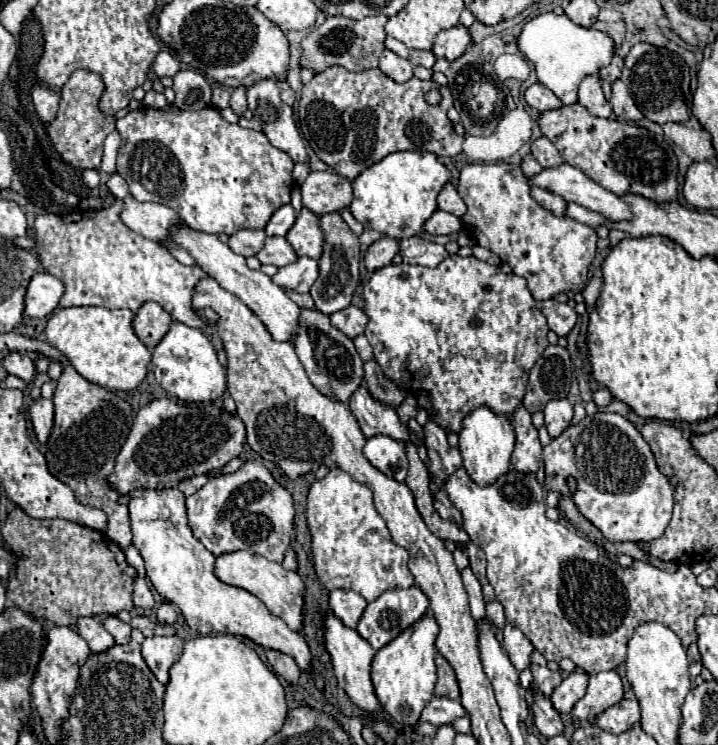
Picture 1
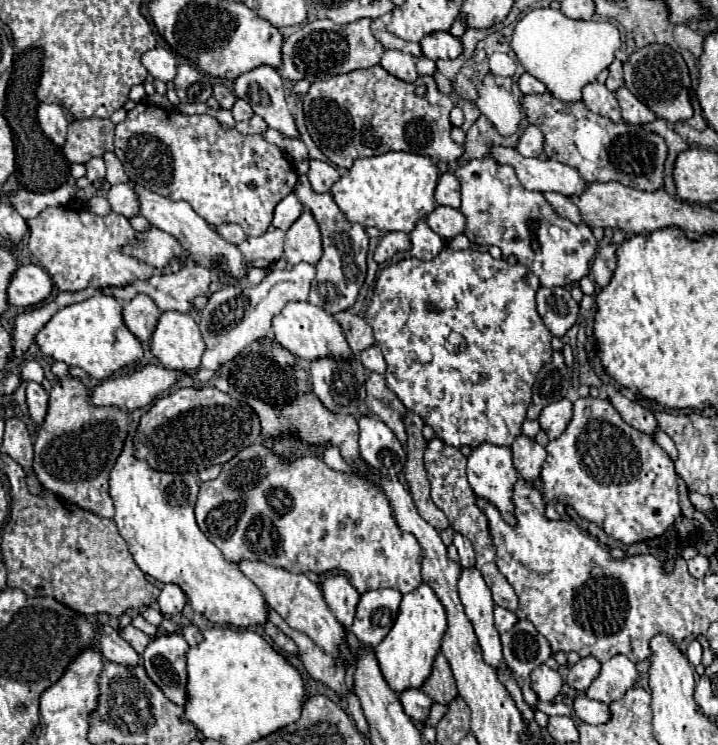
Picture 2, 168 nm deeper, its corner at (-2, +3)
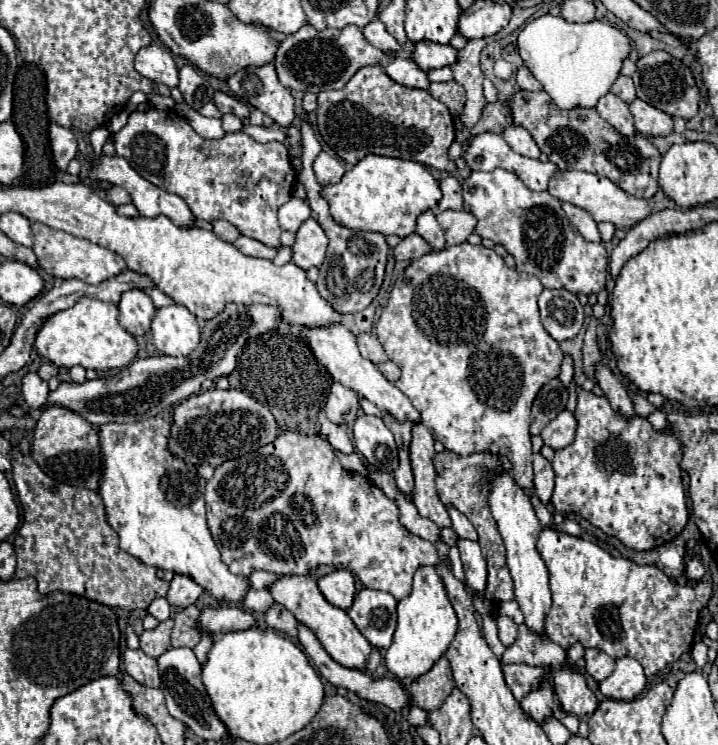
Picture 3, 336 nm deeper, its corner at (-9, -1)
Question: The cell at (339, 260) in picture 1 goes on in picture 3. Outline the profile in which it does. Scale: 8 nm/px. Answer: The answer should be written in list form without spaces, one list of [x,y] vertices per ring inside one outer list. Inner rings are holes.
[[[302,123],[300,131],[302,131],[302,163],[304,163],[304,167],[300,171],[300,181],[304,183],[304,187],[308,191],[310,209],[316,213],[316,219],[318,219],[320,227],[324,229],[324,233],[330,239],[328,251],[326,251],[326,259],[320,265],[320,277],[316,281],[316,287],[318,287],[320,295],[324,299],[328,299],[336,311],[340,311],[342,315],[352,315],[352,313],[358,313],[358,311],[366,309],[372,303],[372,299],[378,295],[380,285],[384,281],[384,269],[386,269],[390,247],[388,247],[386,237],[382,233],[352,231],[352,229],[346,229],[346,227],[338,225],[330,217],[328,203],[324,201],[324,197],[320,197],[322,185],[316,181],[314,171],[312,171],[312,161],[322,151],[322,147],[316,141],[310,125]]]

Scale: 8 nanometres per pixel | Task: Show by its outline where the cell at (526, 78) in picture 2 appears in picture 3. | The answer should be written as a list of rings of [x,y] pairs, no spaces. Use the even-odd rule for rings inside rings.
[[[524,65],[518,67],[518,71],[516,71],[516,83],[520,85],[520,89],[526,89],[526,91],[540,91],[542,89],[540,81]]]

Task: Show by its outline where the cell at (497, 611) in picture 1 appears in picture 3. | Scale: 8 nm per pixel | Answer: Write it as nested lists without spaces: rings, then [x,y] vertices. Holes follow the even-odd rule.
[[[500,615],[498,617],[498,633],[500,633],[500,641],[506,647],[510,647],[516,641],[516,637],[518,637],[518,625],[510,617]]]

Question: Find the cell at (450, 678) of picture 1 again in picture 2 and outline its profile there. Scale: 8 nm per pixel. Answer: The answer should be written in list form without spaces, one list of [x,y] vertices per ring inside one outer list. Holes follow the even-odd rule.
[[[443,653],[437,655],[437,659],[433,663],[433,671],[423,685],[423,693],[433,697],[433,701],[437,701],[437,703],[449,703],[457,697],[457,685],[455,685],[451,667]]]

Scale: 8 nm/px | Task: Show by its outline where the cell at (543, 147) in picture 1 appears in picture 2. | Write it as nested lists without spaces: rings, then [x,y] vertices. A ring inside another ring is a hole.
[[[529,125],[525,129],[525,133],[519,137],[517,151],[523,157],[539,157],[539,155],[543,155],[543,143],[545,143],[543,133],[535,125]]]

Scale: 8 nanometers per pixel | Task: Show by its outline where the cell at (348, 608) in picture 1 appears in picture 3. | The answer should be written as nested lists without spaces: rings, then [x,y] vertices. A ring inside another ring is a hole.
[[[336,569],[328,575],[322,575],[316,585],[326,601],[340,609],[348,609],[348,605],[352,605],[352,597],[356,595],[354,575],[346,569]]]

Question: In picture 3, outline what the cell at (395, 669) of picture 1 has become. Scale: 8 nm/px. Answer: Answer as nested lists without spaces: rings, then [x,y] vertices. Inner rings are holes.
[[[436,565],[418,567],[414,573],[412,593],[398,601],[398,625],[384,657],[388,671],[398,679],[416,679],[424,675],[446,653],[456,635],[456,627],[458,619],[446,595],[442,577],[436,573]]]

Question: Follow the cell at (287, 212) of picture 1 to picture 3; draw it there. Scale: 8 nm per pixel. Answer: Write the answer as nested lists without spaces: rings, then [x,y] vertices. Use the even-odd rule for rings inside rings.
[[[292,197],[288,203],[284,203],[278,209],[278,219],[280,219],[280,227],[284,231],[296,233],[300,229],[300,225],[310,217],[310,207],[306,201]]]

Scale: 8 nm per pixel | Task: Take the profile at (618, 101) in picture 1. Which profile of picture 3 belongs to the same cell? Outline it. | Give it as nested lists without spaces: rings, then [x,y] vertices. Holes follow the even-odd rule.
[[[636,99],[630,103],[630,113],[634,117],[636,131],[646,137],[664,137],[674,131],[672,117],[668,113],[644,103],[642,99]]]

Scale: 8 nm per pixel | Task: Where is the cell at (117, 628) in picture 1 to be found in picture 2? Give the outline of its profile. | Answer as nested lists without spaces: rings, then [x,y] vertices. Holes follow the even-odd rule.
[[[127,625],[127,627],[119,629],[119,635],[121,635],[121,637],[139,653],[139,655],[145,651],[145,645],[151,641],[151,637],[147,637],[143,631],[135,629],[133,625]]]

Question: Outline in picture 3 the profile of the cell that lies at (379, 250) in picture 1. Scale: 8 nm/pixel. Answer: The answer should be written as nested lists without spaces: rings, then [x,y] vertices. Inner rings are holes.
[[[412,233],[412,235],[408,235],[408,237],[394,249],[394,259],[396,259],[396,261],[402,261],[402,259],[410,261],[410,259],[418,259],[418,257],[430,253],[430,251],[432,251],[432,247],[430,247],[418,233]]]

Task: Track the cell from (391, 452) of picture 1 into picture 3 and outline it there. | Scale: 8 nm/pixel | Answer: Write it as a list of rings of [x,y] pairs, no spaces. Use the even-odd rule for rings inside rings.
[[[360,415],[360,417],[356,417],[354,427],[352,427],[352,437],[354,437],[356,451],[360,451],[364,455],[364,459],[374,469],[388,471],[388,473],[392,473],[396,469],[398,451],[396,451],[394,435],[380,417],[376,417],[376,415]],[[380,443],[384,443],[390,449],[390,459],[386,459],[386,461],[378,461],[376,455],[374,455],[374,449]]]

